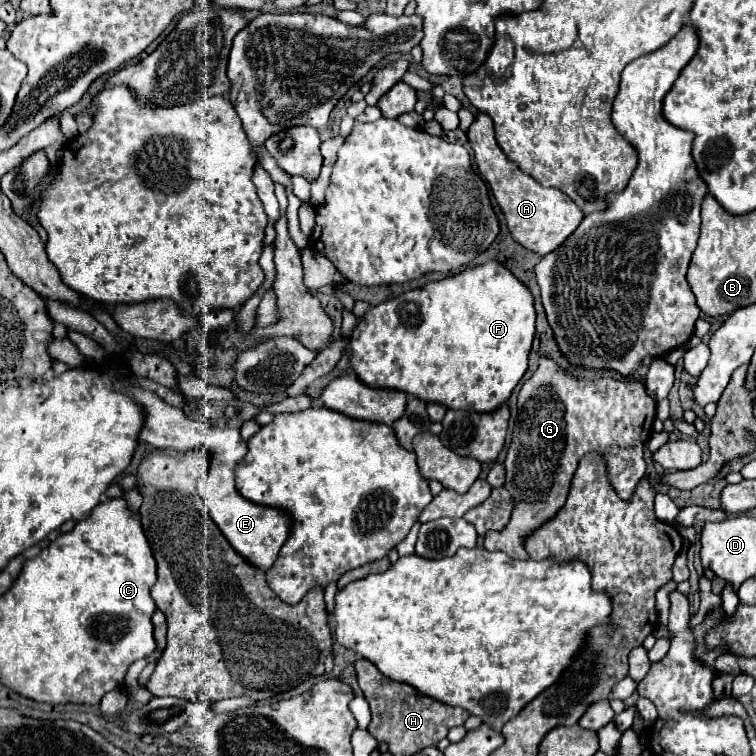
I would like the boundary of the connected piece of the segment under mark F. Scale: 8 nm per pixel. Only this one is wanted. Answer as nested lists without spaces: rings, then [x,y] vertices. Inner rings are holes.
[[[490,260],[372,306],[350,338],[350,364],[358,378],[370,386],[402,390],[446,408],[492,412],[510,398],[524,376],[534,334],[536,310],[532,292],[526,284],[520,284],[504,264]]]

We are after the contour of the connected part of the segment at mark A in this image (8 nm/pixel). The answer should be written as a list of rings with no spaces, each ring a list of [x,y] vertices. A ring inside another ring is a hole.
[[[486,114],[476,116],[474,124],[468,130],[468,142],[474,148],[478,173],[492,190],[492,194],[506,218],[510,234],[524,248],[528,248],[540,256],[546,256],[552,250],[556,250],[578,228],[580,220],[584,218],[584,212],[580,212],[576,202],[572,198],[568,198],[564,192],[560,192],[556,188],[544,188],[532,176],[520,172],[520,168],[516,164],[512,164],[500,150],[496,138],[494,138],[494,124]]]

